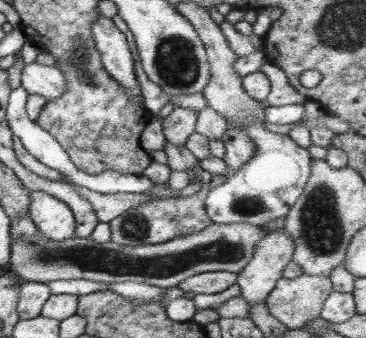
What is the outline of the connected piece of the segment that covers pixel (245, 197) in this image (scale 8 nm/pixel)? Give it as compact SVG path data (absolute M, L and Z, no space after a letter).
M228 119L229 126L245 130L255 144L254 158L250 163L244 164L241 169L230 172L226 176L225 183L212 186L205 198L205 209L207 216L212 223L229 224L229 223L247 223L251 226L262 228L269 222L285 218L293 204L299 199L306 186L309 174L311 173L312 159L307 149L299 147L288 135L279 135L267 131L262 123L235 123Z

